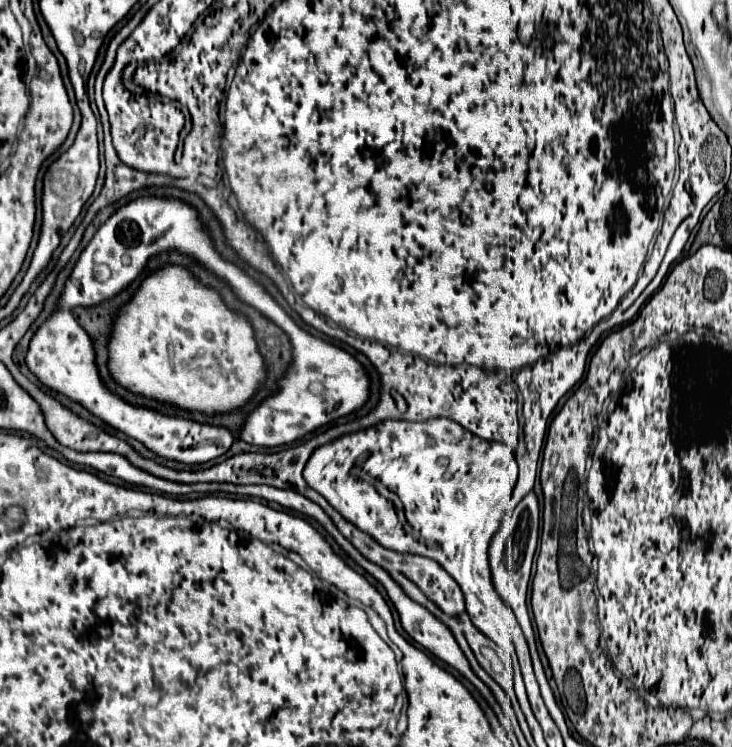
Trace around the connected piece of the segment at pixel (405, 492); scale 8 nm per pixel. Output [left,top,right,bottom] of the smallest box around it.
[303,417,517,655]

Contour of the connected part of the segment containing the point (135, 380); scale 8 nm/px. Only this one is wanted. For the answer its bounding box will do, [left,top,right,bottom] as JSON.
[109,265,265,413]

